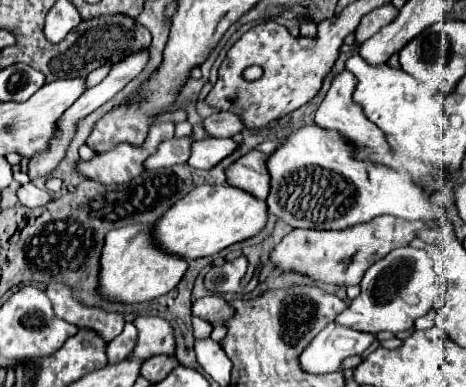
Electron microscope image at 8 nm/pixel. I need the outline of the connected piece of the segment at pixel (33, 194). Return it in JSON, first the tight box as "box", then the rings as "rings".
{"box":[18,182,54,208],"rings":[[[32,182],[18,188],[18,198],[28,208],[40,208],[40,206],[46,206],[46,204],[50,204],[54,200],[46,190],[36,188]]]}

